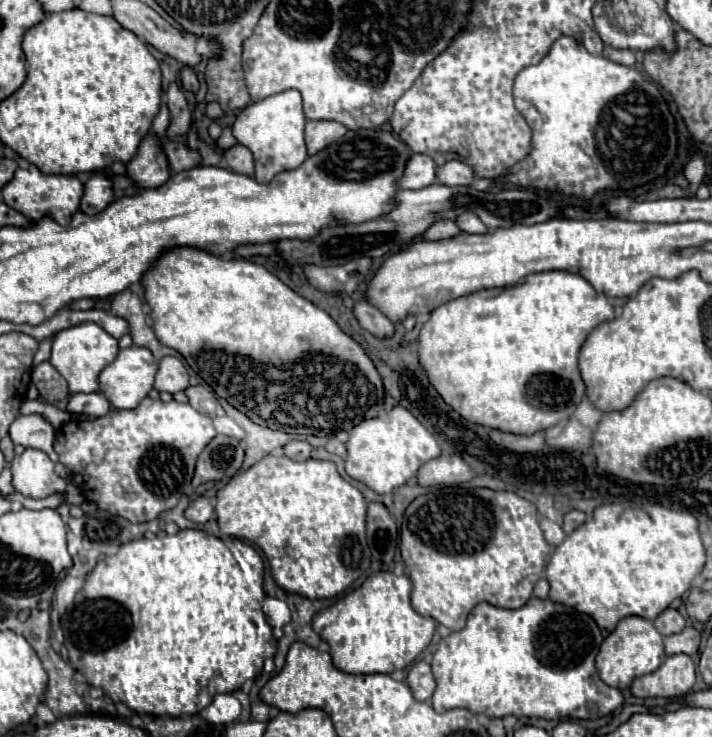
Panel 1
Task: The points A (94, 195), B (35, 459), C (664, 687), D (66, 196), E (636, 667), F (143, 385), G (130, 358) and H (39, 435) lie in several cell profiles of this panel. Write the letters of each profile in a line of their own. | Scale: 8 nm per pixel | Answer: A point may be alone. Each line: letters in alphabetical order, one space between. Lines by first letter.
A
B
C
D
E
F G
H

